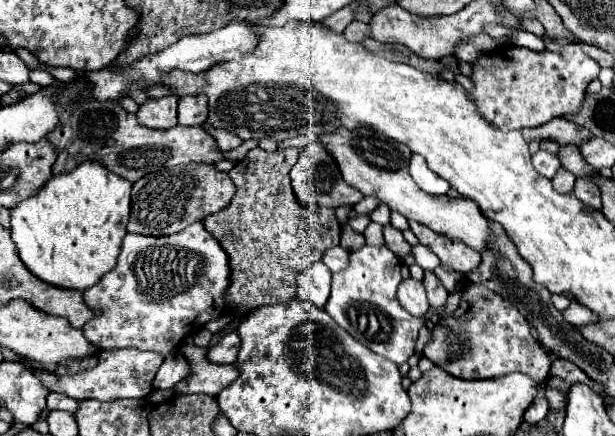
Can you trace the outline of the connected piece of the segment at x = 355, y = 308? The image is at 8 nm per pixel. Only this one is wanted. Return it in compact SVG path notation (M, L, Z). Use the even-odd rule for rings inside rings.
M364 245L350 253L350 263L346 269L332 273L332 293L324 309L332 319L350 333L356 341L366 345L378 355L402 365L414 355L414 345L418 331L426 325L422 317L412 317L396 299L396 289L402 283L400 261L386 247Z

